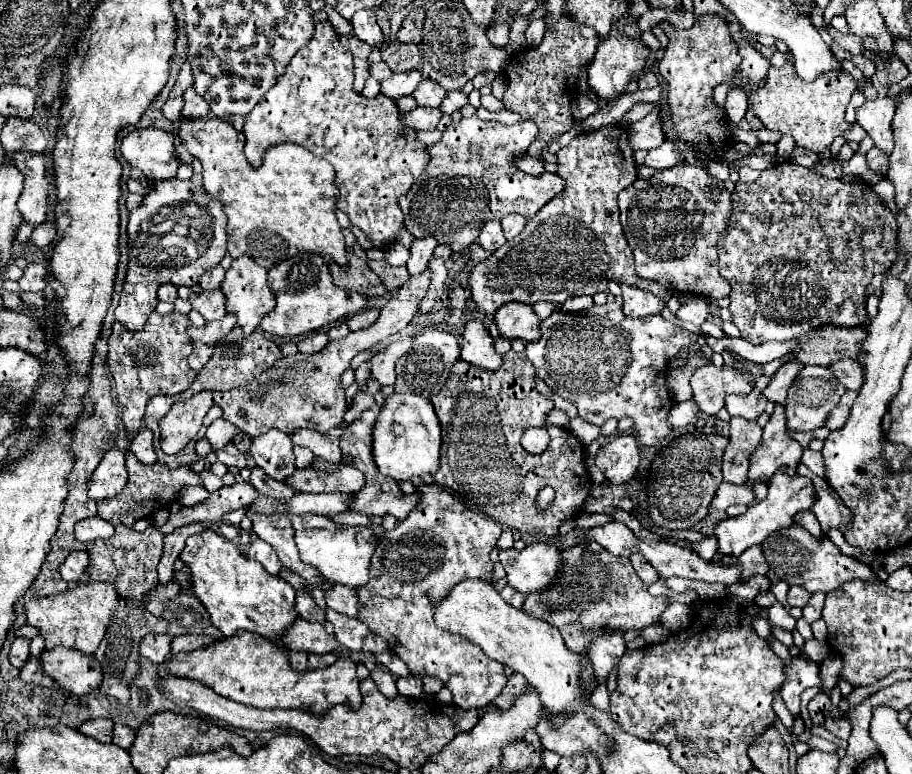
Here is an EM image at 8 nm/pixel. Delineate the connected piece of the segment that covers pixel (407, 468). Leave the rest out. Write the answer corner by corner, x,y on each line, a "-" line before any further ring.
391,394
373,426
373,460
381,474
395,478
397,482
411,476
435,474
439,468
441,426
429,400
417,394

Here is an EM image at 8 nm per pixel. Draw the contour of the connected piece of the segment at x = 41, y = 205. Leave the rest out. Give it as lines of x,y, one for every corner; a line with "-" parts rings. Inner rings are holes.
13,152
13,166
25,174
25,188
17,200
17,210
25,222
43,224
47,212
47,196
51,190
51,174
45,168
43,154

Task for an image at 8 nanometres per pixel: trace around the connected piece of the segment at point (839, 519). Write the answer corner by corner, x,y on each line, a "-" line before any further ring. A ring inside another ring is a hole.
799,462
797,466
797,472
801,476
807,476
811,478
813,486
815,486
815,494
817,494
817,500
811,508
811,512
817,516
817,520
821,522
823,530
825,530
825,536
827,536
827,530
831,526
835,526
838,530
842,530
848,526
847,520
849,520
849,510
845,508
845,504
841,500
837,500
837,494
829,488
829,484
821,478
821,476
815,476
803,462

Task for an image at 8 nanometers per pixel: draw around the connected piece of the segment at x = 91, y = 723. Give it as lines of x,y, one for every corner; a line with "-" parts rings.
99,718
99,720
87,720
77,728
81,734
91,736
99,742
111,742
113,734
113,722
109,718

